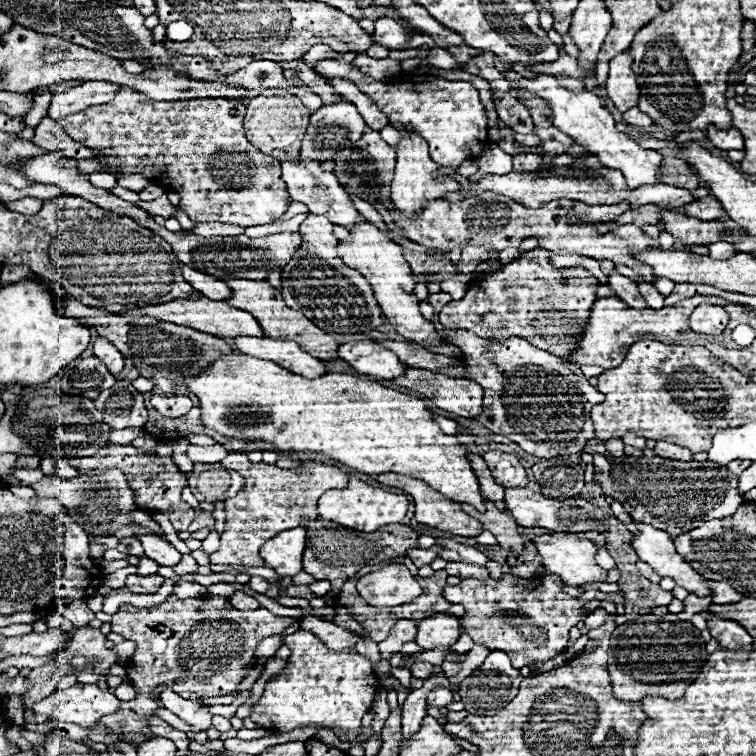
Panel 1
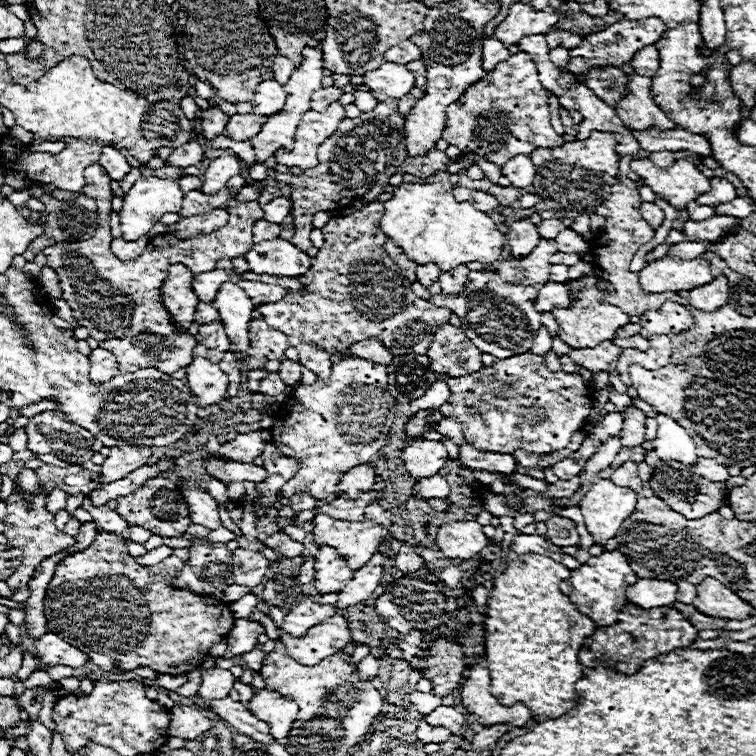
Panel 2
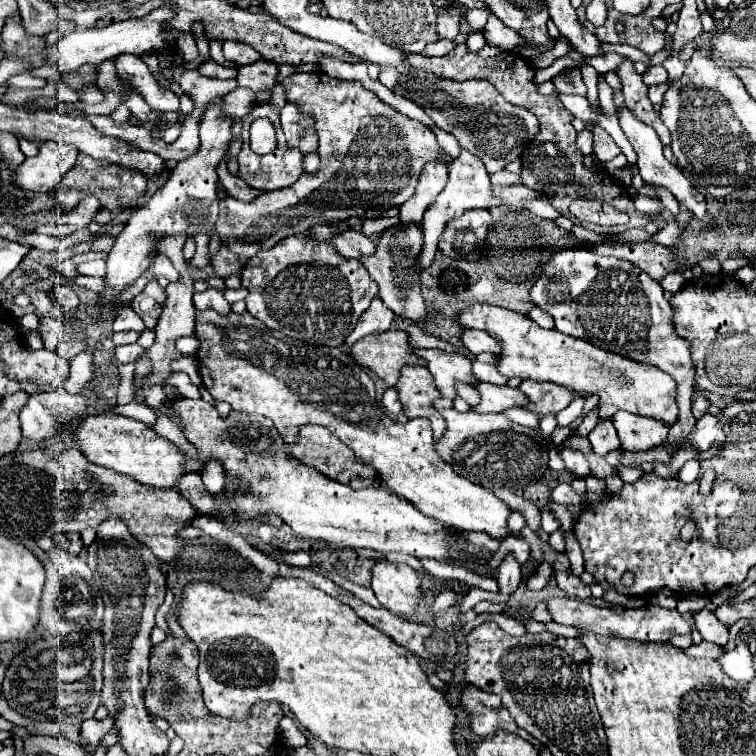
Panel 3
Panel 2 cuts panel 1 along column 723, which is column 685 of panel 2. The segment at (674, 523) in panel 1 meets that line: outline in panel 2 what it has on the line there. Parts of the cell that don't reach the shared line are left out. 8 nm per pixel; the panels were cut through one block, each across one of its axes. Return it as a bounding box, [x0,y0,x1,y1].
[644,450,726,520]

